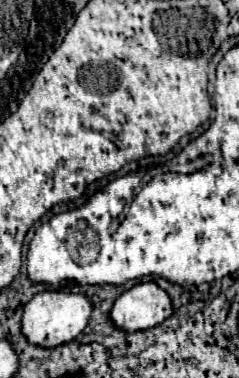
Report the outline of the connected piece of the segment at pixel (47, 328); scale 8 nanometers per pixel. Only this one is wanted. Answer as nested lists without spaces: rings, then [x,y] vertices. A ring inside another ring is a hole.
[[[42,291],[36,293],[24,307],[22,315],[22,333],[30,343],[40,347],[56,347],[72,341],[86,325],[92,315],[92,303],[82,293],[60,293],[60,291]]]

